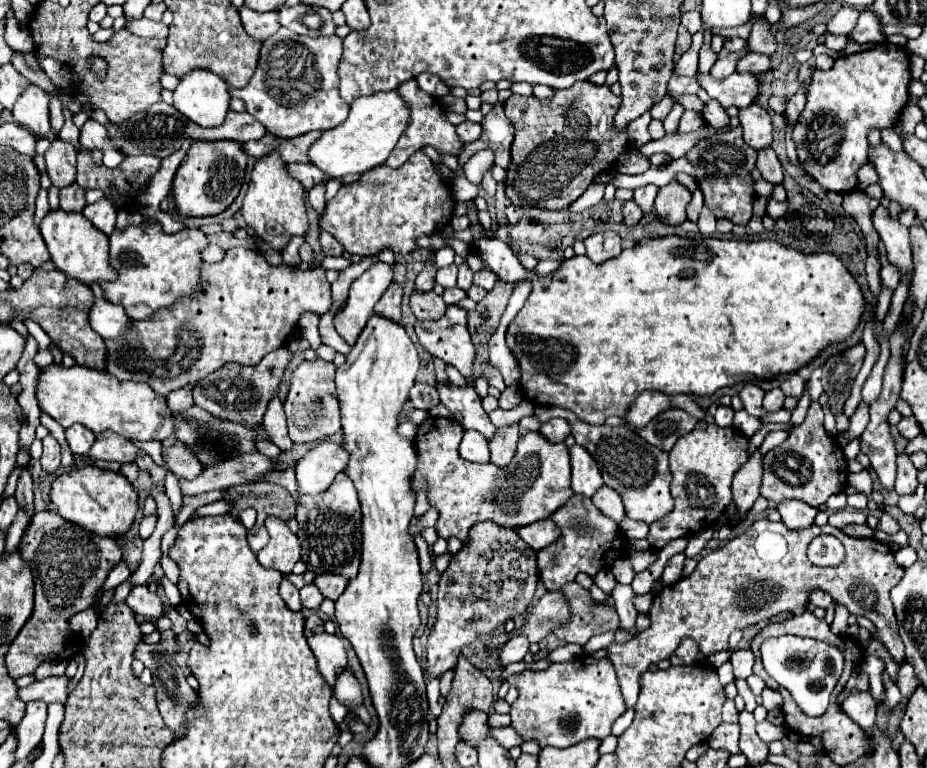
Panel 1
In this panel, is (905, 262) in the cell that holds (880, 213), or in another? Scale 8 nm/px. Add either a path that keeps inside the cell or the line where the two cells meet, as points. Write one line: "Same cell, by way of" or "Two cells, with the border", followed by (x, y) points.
Same cell, by way of (888, 239)

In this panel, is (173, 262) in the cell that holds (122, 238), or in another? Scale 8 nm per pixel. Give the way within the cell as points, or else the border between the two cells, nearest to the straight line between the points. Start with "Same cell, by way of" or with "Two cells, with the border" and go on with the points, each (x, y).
Same cell, by way of (148, 251)

